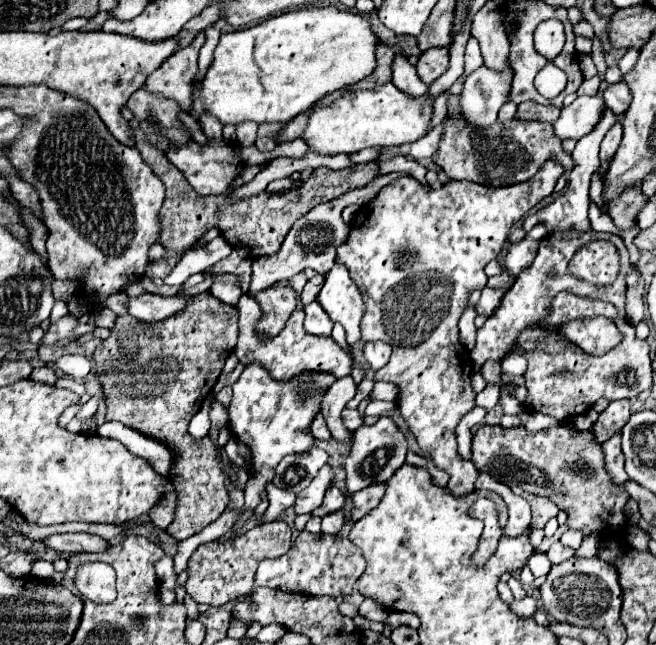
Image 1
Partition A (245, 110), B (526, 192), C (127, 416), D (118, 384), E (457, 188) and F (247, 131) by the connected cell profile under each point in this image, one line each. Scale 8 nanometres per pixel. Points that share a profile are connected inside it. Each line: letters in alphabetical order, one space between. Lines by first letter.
A
B E
C D
F

